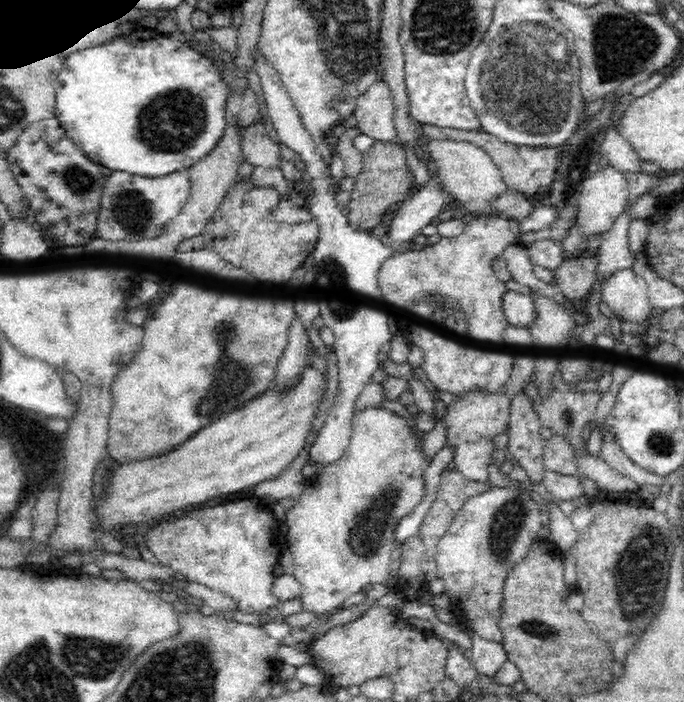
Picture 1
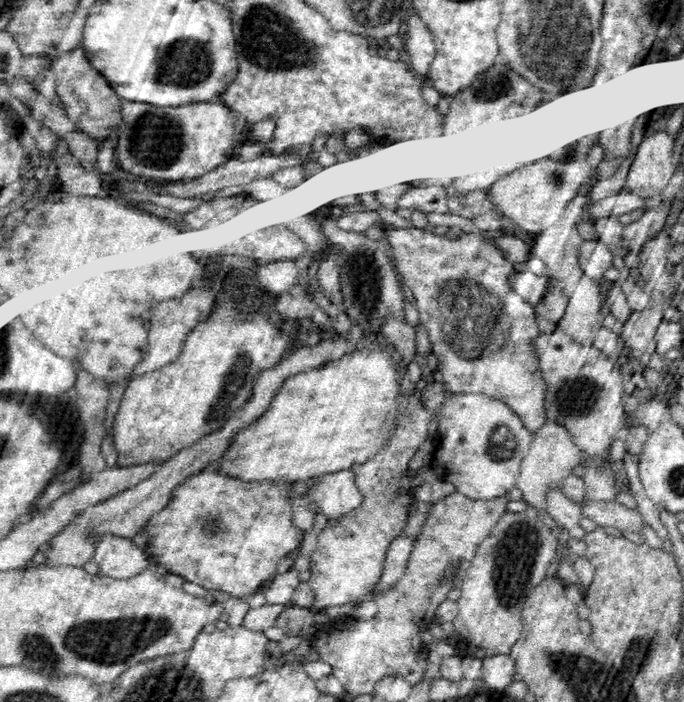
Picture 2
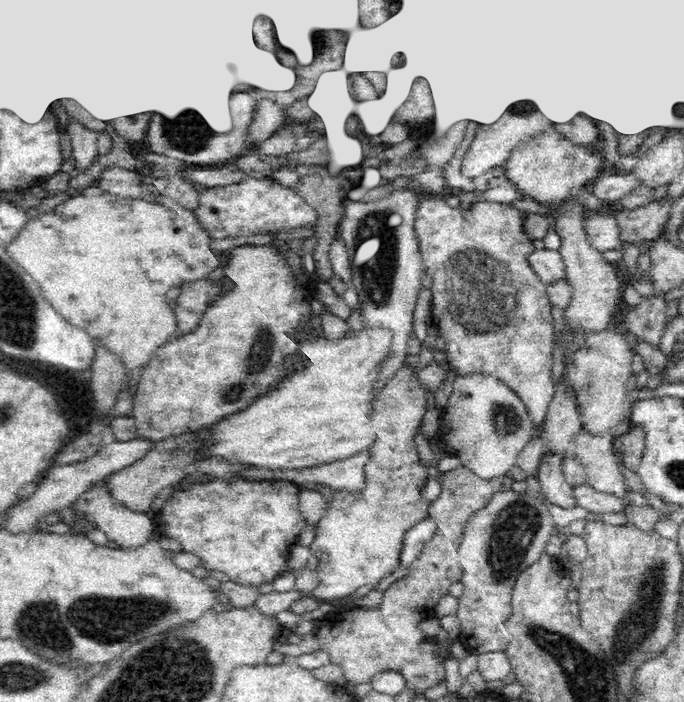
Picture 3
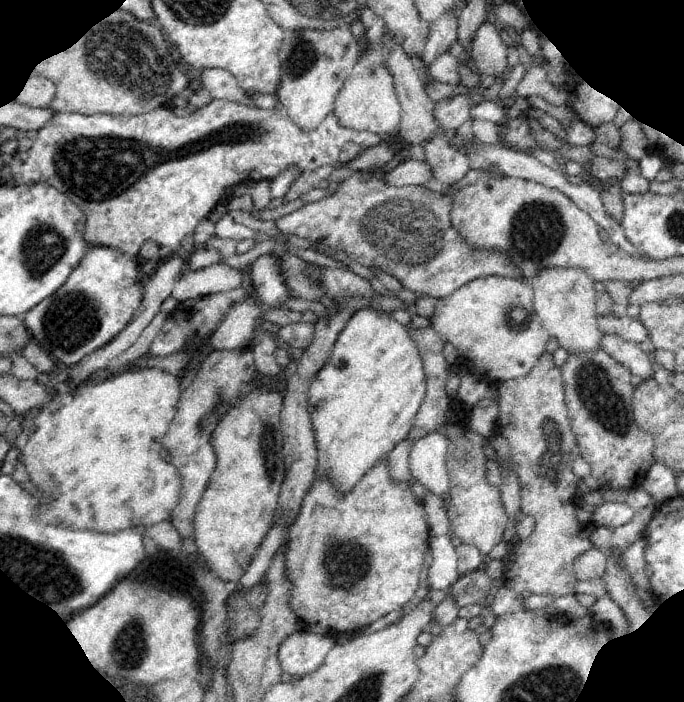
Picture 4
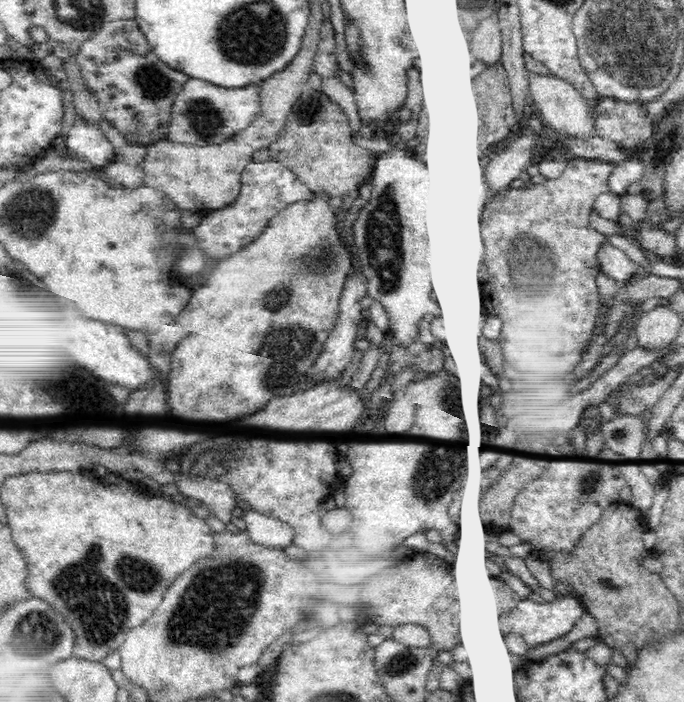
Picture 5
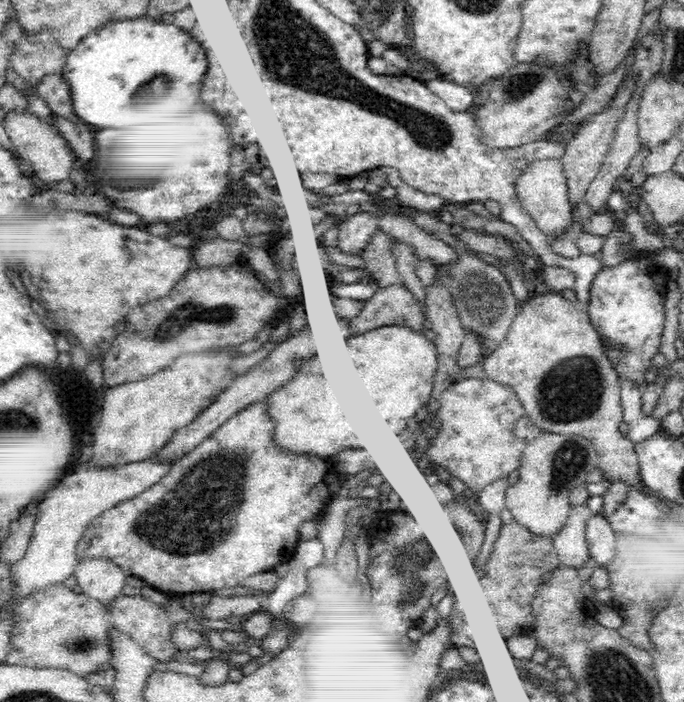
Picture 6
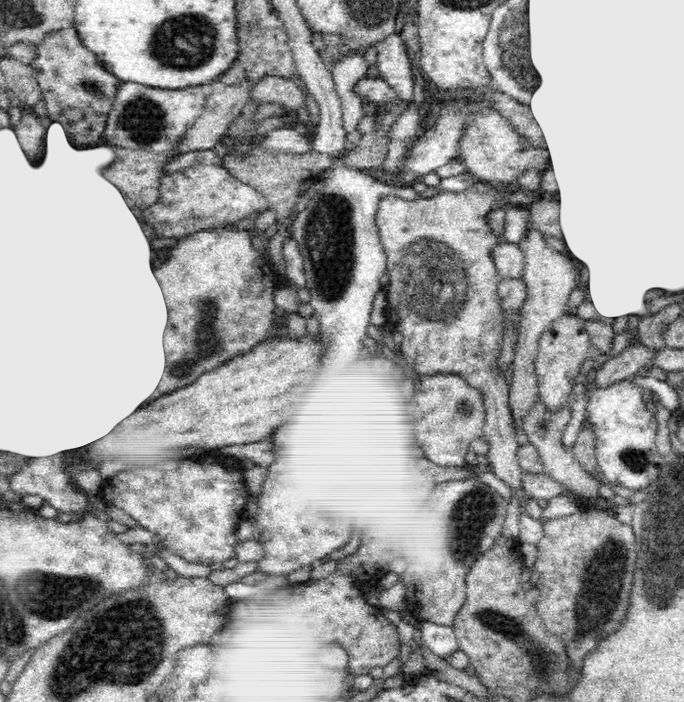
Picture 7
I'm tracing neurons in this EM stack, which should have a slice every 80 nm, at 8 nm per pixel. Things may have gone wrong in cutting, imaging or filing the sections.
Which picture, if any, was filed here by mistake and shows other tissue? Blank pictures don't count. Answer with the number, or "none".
none

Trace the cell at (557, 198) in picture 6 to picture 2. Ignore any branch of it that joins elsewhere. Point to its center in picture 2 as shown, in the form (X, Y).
(535, 197)

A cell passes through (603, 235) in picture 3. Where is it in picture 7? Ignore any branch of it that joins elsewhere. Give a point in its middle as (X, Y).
(551, 218)

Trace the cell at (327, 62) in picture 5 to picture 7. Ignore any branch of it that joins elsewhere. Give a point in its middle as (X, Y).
(273, 88)

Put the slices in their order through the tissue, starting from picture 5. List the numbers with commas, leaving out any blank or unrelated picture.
5, 1, 7, 3, 2, 4, 6

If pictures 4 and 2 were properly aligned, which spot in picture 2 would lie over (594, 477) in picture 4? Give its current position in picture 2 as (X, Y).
(456, 625)

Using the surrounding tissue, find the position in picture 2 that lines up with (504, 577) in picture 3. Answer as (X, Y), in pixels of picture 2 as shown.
(511, 595)

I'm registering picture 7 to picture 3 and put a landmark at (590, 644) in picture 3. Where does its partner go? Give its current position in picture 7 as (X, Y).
(547, 635)

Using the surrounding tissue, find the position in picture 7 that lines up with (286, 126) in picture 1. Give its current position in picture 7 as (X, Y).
(304, 58)

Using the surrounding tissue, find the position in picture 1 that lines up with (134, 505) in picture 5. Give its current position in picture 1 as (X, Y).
(81, 590)

